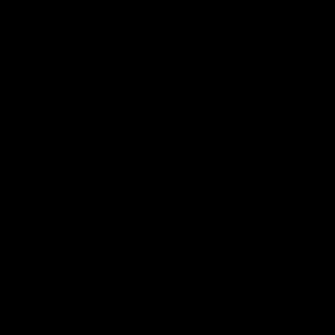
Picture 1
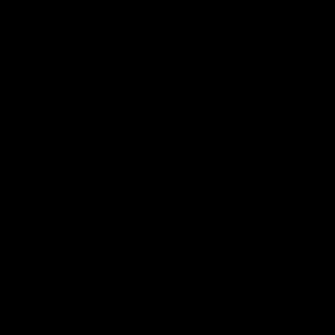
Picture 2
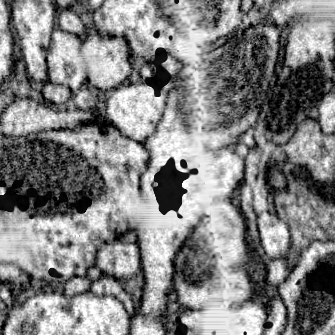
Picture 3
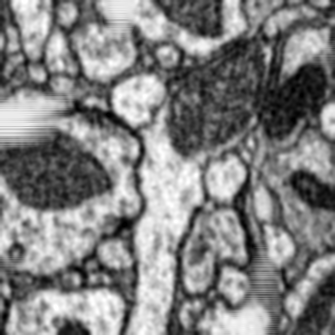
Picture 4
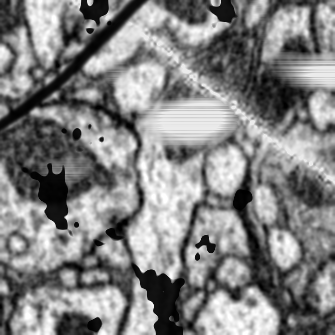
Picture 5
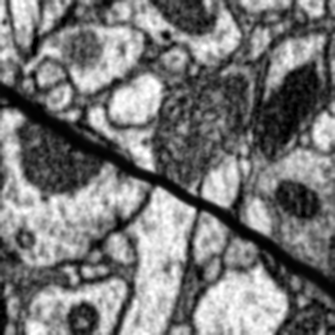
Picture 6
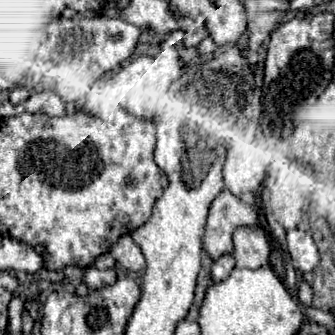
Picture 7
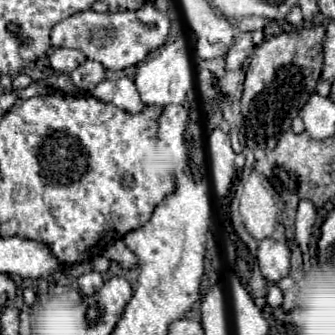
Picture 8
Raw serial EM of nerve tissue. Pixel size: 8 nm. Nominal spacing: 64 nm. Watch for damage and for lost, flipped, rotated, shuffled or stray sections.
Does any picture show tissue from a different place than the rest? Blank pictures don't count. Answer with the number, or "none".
none

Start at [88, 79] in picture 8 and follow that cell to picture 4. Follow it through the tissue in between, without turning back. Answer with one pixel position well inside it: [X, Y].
[60, 86]

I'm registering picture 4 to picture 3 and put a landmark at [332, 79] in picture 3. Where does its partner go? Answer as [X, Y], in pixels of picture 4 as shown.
[333, 86]

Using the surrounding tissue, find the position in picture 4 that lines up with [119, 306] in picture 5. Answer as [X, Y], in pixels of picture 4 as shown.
[118, 307]

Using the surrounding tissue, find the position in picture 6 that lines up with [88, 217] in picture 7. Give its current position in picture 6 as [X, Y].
[77, 213]

